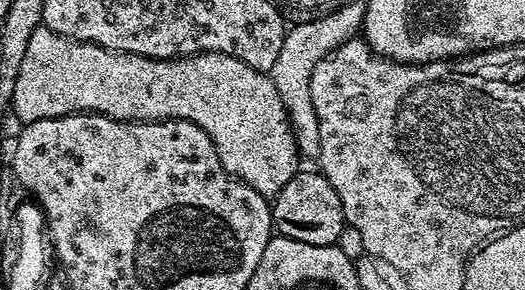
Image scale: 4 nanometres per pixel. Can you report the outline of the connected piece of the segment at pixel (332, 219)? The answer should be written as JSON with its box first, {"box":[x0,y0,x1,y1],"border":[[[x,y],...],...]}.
{"box":[271,169,347,246],"border":[[[317,169],[298,170],[291,181],[287,181],[287,185],[283,185],[283,189],[272,196],[271,206],[276,234],[286,235],[295,241],[304,241],[306,245],[334,246],[347,226],[339,193],[335,193],[331,181],[327,181],[327,177]]]}

